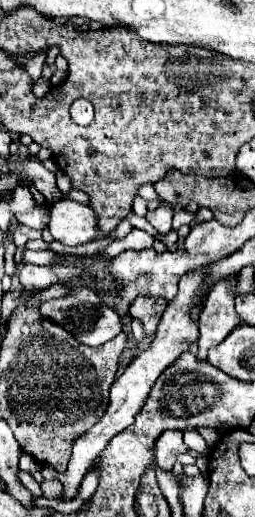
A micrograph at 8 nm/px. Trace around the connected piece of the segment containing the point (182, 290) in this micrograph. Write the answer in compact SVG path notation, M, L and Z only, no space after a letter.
M199 268L199 272L191 272L187 276L183 276L183 280L179 282L179 292L177 296L169 302L169 306L165 308L163 316L161 316L161 322L155 330L155 340L149 344L149 348L131 360L131 364L125 368L125 372L115 378L115 382L111 384L111 400L109 400L109 408L107 412L103 414L103 418L91 428L87 430L83 436L77 438L75 446L73 446L73 456L69 460L69 468L67 472L58 473L53 468L43 466L40 469L42 475L50 475L50 478L57 478L63 482L65 486L65 492L63 492L63 498L73 498L77 496L79 492L79 484L83 480L83 476L87 474L89 466L93 464L93 460L99 456L99 452L103 452L103 448L109 444L109 440L123 432L127 426L131 426L131 422L135 420L137 412L143 408L143 404L147 402L147 396L155 384L155 380L161 376L161 372L171 366L175 362L175 358L179 358L183 352L189 350L189 346L193 342L197 342L199 338L199 328L197 328L197 322L193 320L191 312L193 308L199 308L203 304L195 304L195 292L199 292L199 280L203 280L203 272L207 272L207 268Z

